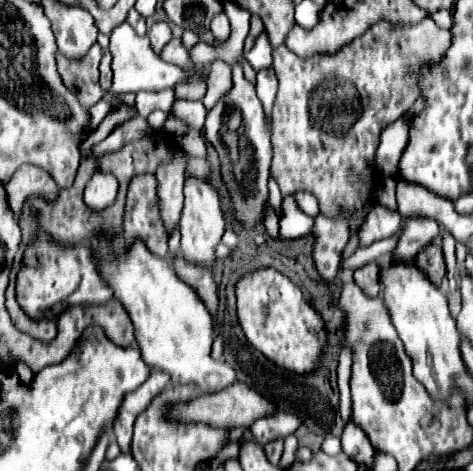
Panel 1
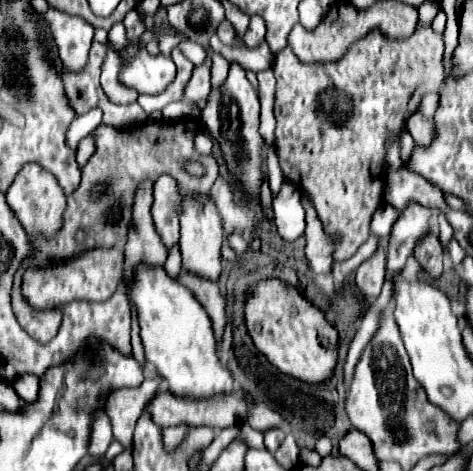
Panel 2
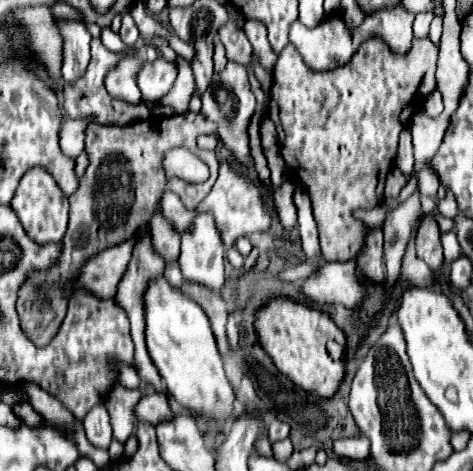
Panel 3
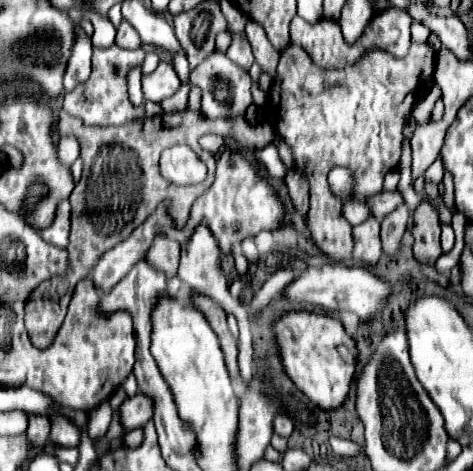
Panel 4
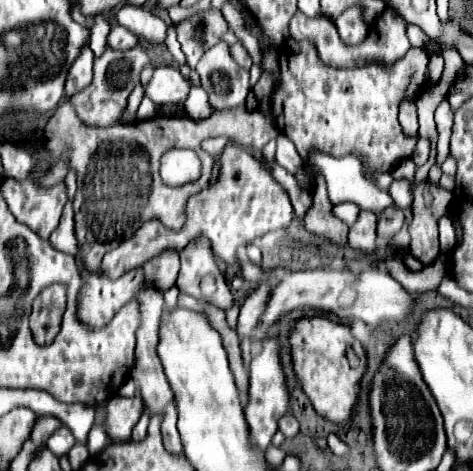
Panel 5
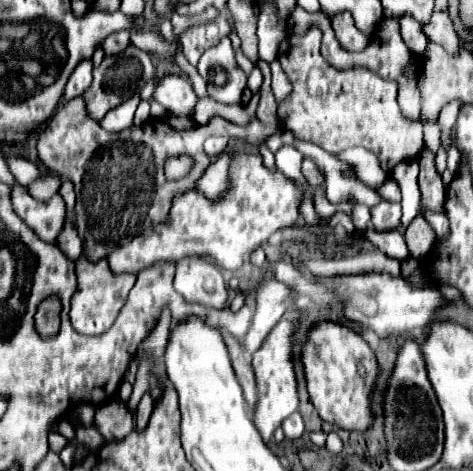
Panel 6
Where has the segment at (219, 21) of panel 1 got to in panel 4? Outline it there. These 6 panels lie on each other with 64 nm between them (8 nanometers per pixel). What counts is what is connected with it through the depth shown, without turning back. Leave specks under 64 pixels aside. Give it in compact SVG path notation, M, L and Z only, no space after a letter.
M230 32L230 36L232 36L232 42L230 42L230 46L228 46L226 56L228 56L234 64L242 66L244 70L250 70L250 66L254 64L254 56L252 56L252 48L250 48L250 44L248 44L248 38L242 36L242 34L236 34L236 32Z

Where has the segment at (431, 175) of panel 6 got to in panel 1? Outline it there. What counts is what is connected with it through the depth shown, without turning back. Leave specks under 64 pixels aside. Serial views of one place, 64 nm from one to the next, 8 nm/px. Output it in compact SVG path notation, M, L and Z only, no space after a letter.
M430 244L428 248L424 248L420 252L420 256L416 256L416 264L418 264L418 268L422 268L428 274L432 284L436 284L436 286L442 284L442 280L446 276L446 264L444 264L440 244Z

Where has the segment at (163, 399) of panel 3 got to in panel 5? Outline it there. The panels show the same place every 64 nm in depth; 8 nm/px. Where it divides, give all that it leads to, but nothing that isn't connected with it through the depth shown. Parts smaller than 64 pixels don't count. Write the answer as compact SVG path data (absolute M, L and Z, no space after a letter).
M114 396L106 402L106 430L112 442L128 442L132 428L140 420L144 410L144 400L140 396L122 398Z

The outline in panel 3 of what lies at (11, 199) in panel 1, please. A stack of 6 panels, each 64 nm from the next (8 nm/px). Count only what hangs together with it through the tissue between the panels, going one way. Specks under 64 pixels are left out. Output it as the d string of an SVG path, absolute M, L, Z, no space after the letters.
M30 168L22 178L20 184L12 196L12 210L20 218L24 230L32 240L38 244L48 242L60 242L66 226L68 226L68 198L62 194L62 190L56 186L56 180L52 174L48 174L44 168Z

